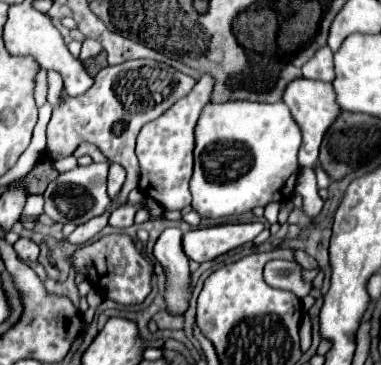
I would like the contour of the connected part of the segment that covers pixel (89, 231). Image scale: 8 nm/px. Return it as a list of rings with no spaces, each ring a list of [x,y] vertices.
[[[100,215],[100,217],[96,217],[96,219],[90,219],[90,221],[86,221],[84,225],[76,227],[76,231],[68,237],[68,241],[70,241],[70,243],[76,243],[76,245],[86,243],[86,241],[90,241],[102,227],[104,227],[104,215]]]

